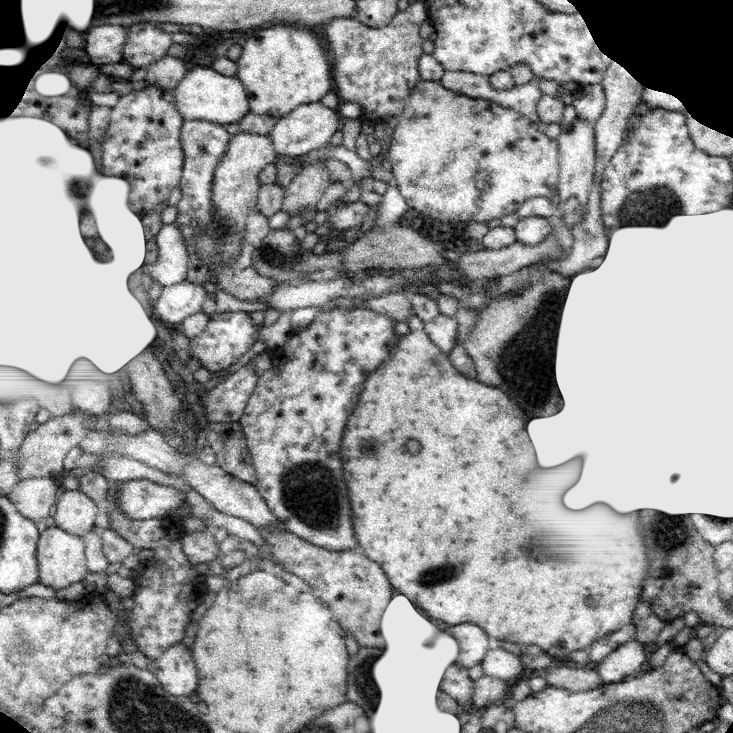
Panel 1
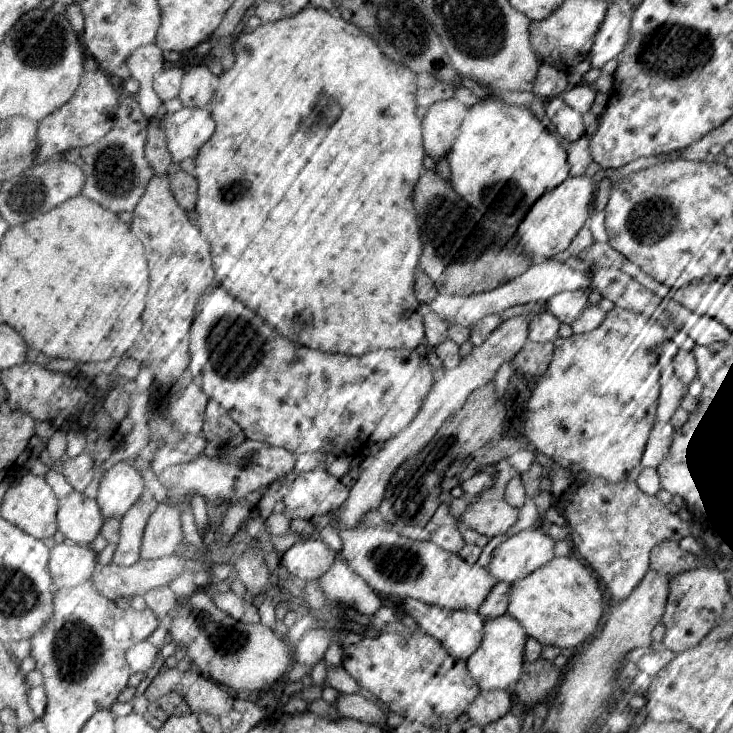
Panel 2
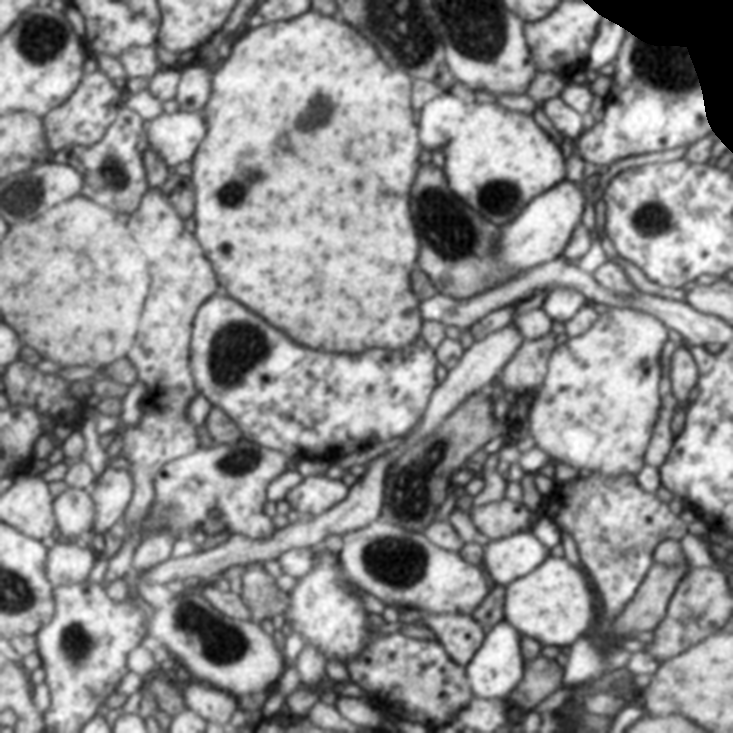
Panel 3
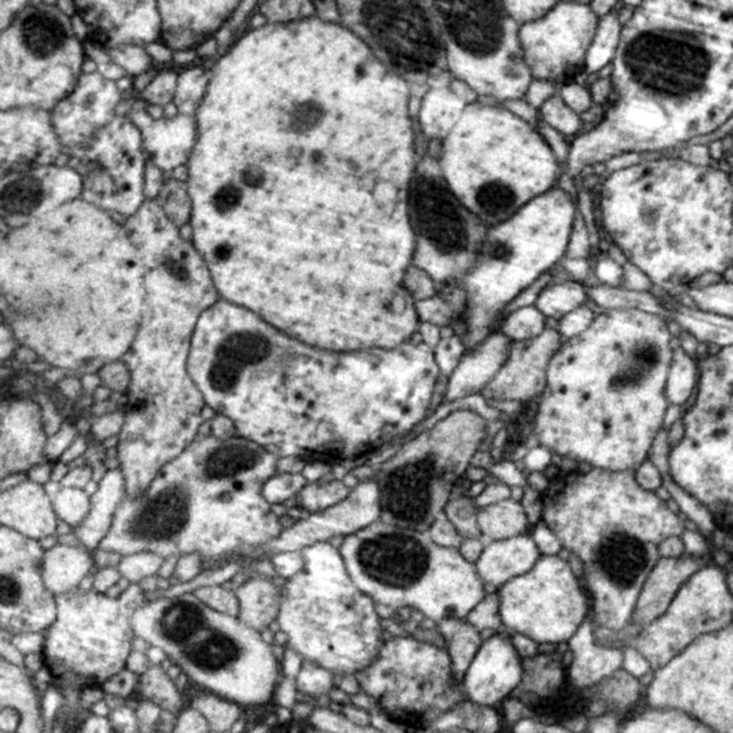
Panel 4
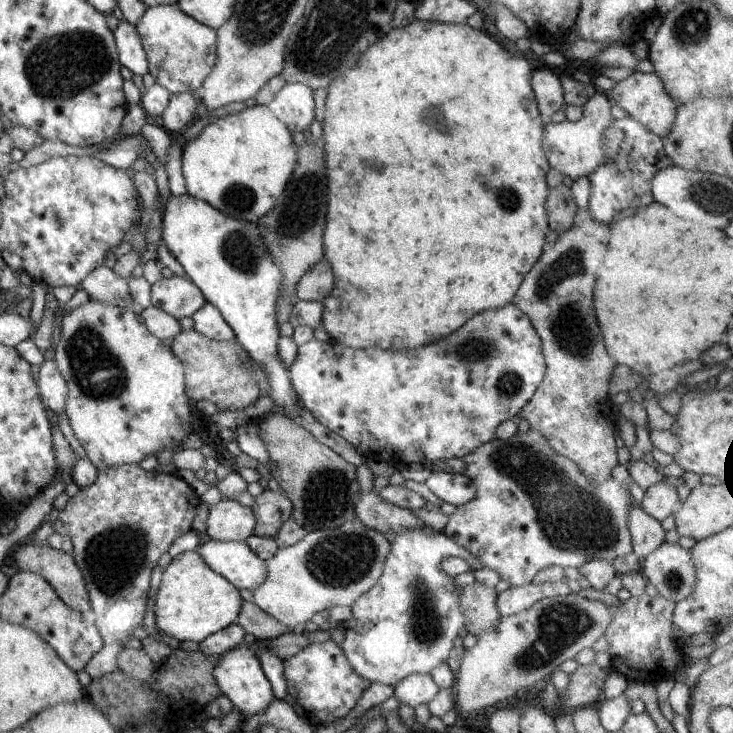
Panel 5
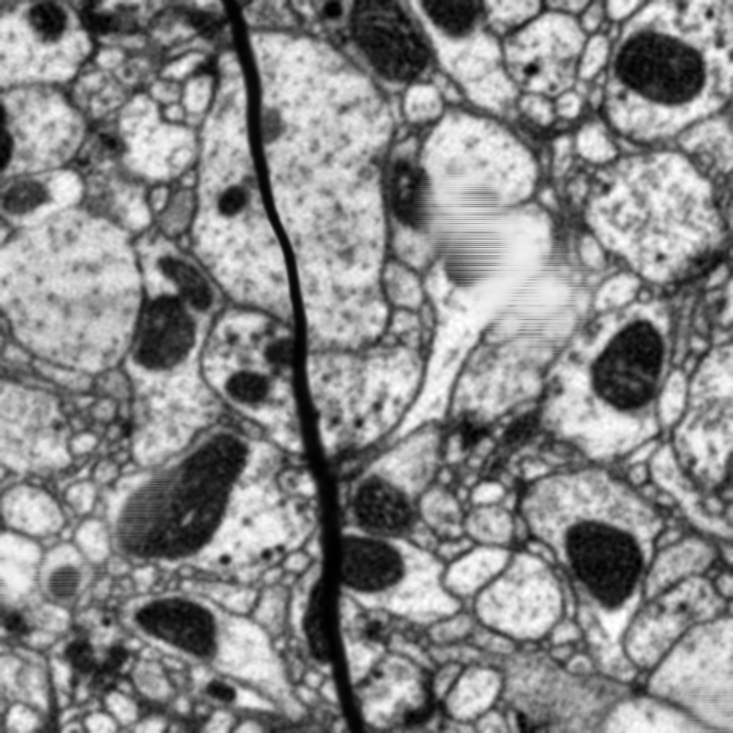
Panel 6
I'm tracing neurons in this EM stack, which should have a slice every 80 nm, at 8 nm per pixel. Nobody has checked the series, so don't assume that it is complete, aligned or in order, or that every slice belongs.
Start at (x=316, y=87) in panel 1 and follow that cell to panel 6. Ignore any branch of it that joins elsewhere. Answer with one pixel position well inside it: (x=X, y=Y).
(x=525, y=603)

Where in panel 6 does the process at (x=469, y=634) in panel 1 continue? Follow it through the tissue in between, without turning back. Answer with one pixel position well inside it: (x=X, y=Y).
(x=153, y=150)

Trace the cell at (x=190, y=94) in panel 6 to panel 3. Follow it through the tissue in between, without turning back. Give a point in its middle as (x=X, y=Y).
(x=196, y=88)

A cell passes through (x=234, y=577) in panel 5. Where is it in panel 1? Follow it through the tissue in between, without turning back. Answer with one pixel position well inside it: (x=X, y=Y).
(x=311, y=125)

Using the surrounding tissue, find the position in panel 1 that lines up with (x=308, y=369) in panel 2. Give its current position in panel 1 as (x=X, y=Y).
(x=330, y=413)

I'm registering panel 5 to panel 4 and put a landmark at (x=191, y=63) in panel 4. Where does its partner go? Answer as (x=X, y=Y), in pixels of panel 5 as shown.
(x=541, y=63)

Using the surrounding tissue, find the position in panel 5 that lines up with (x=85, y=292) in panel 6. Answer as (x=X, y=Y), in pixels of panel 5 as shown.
(x=653, y=293)

